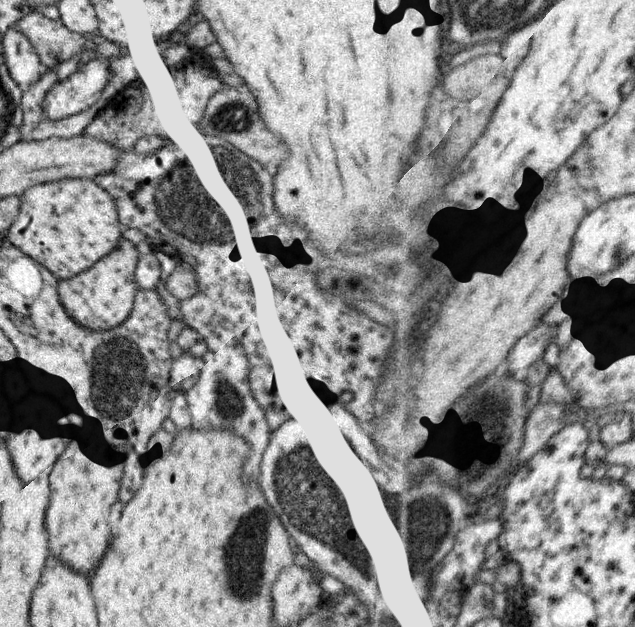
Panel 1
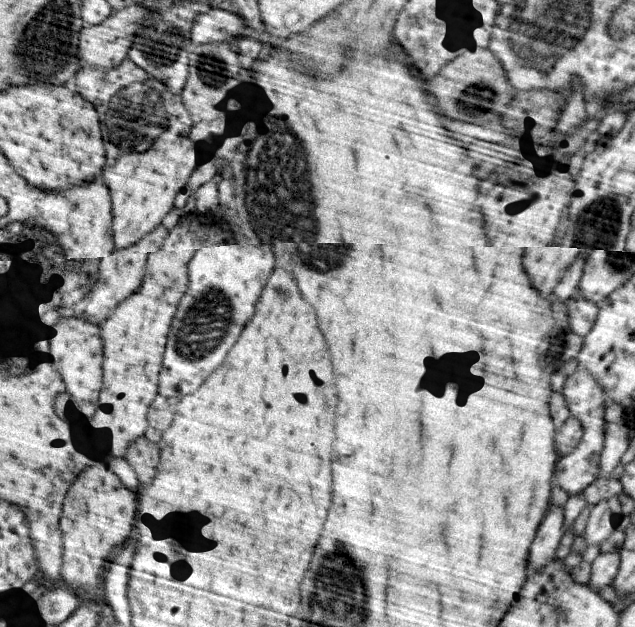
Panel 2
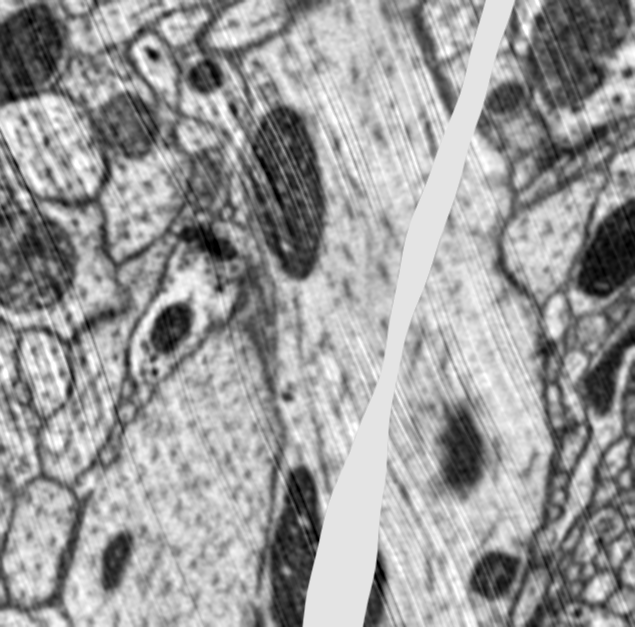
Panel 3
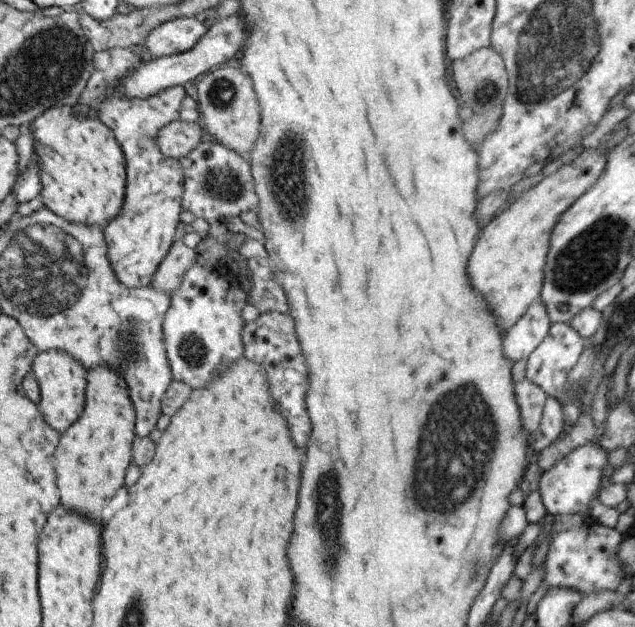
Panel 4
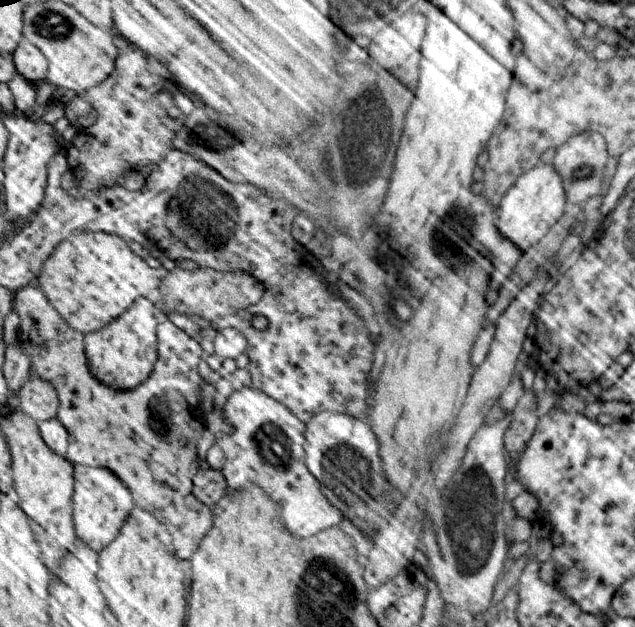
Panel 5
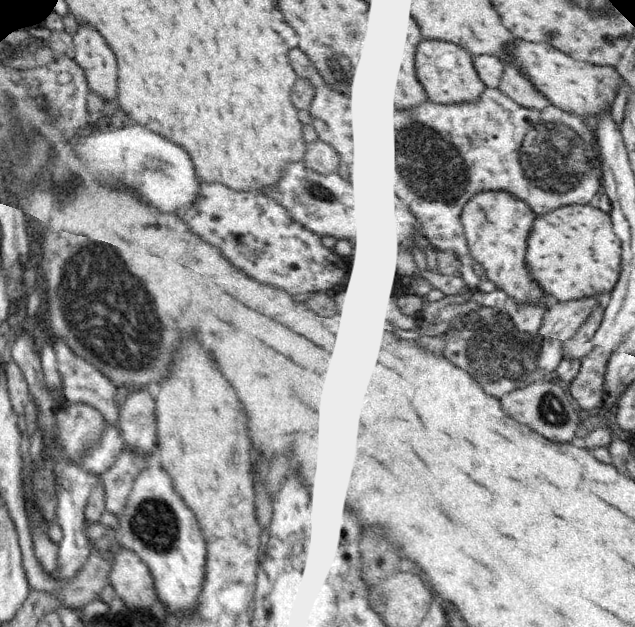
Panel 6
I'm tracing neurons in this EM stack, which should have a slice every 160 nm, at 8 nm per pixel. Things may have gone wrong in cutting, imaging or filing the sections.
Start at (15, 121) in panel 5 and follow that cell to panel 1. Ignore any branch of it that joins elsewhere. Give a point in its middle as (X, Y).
(78, 93)

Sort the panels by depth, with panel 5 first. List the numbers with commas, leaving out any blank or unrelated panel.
5, 1, 6, 4, 3, 2

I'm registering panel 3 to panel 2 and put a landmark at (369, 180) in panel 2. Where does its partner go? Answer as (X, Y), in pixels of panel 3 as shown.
(375, 177)

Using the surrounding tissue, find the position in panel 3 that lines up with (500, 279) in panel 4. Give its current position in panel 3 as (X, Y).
(514, 283)

